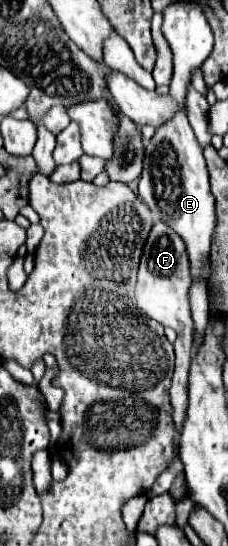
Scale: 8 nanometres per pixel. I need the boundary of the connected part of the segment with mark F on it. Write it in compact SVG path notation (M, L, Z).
M155 222L145 244L141 250L141 264L137 272L137 286L135 286L135 302L137 308L149 314L149 318L157 320L163 326L171 326L177 332L175 340L175 374L171 382L171 406L173 406L173 422L177 428L175 436L175 452L179 452L181 430L187 416L187 378L189 378L189 364L193 358L193 322L189 312L189 286L191 286L191 268L189 268L189 254L183 238L163 222Z

